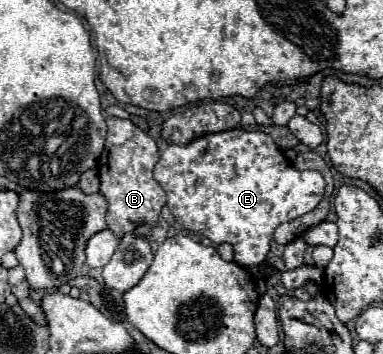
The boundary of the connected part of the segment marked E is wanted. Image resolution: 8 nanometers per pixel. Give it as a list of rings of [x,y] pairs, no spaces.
[[[246,129],[208,133],[188,145],[168,145],[154,167],[154,177],[166,191],[170,213],[212,243],[230,243],[242,267],[264,263],[274,229],[312,211],[324,195],[318,171],[298,171],[270,135]]]

